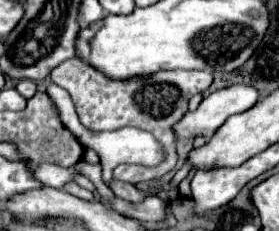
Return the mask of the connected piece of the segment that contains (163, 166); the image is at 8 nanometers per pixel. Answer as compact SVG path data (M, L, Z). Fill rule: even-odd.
M78 57L60 63L50 73L52 83L64 87L76 107L76 113L82 125L88 131L116 131L122 127L138 127L156 137L158 143L164 147L166 159L156 167L146 165L118 165L114 169L114 179L124 183L140 183L150 179L160 179L164 173L176 167L176 141L172 135L172 125L180 121L180 117L188 111L188 99L194 93L202 93L212 83L212 73L208 71L158 71L148 77L132 77L128 81L112 81L104 77L100 71L92 69L88 63L80 61Z

